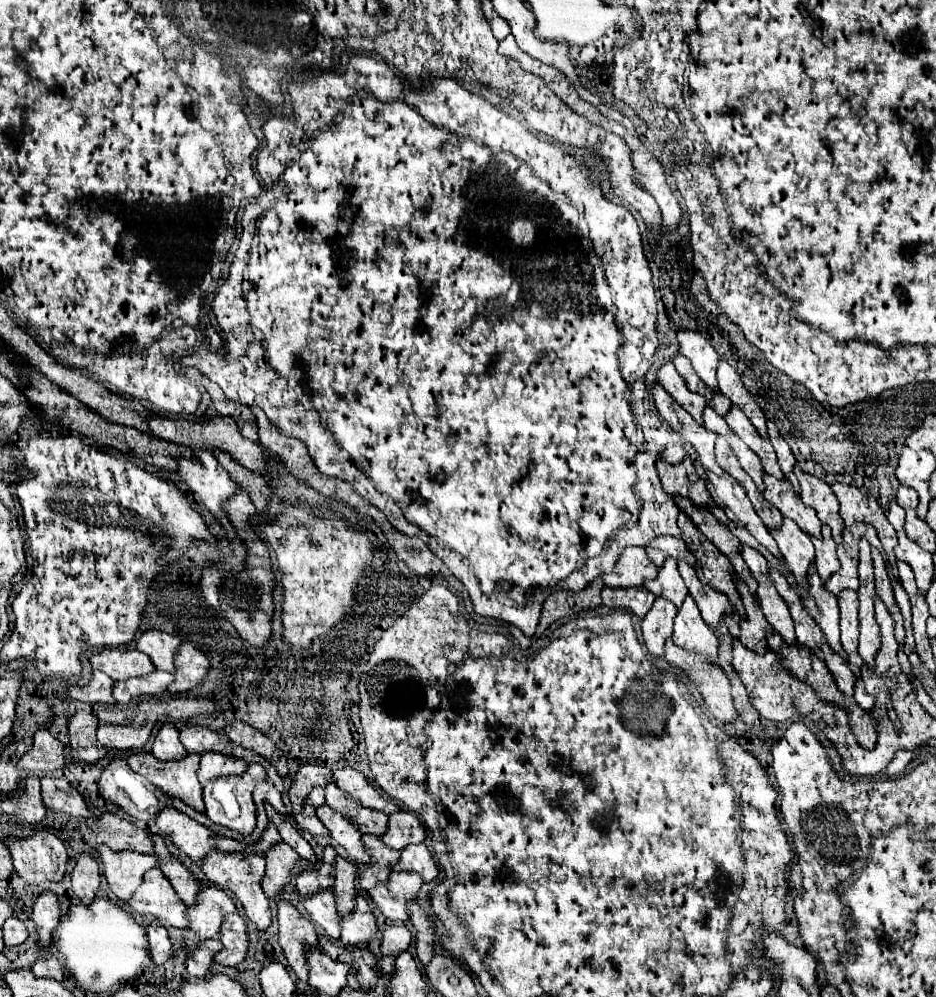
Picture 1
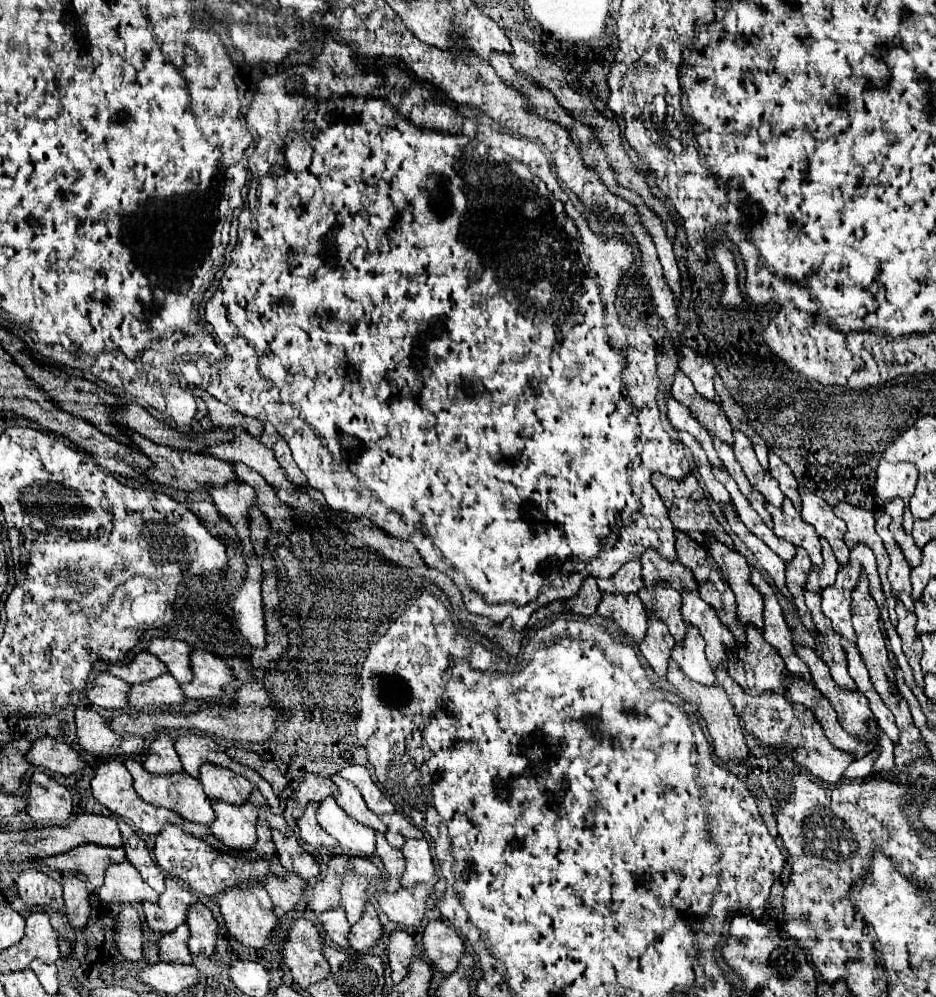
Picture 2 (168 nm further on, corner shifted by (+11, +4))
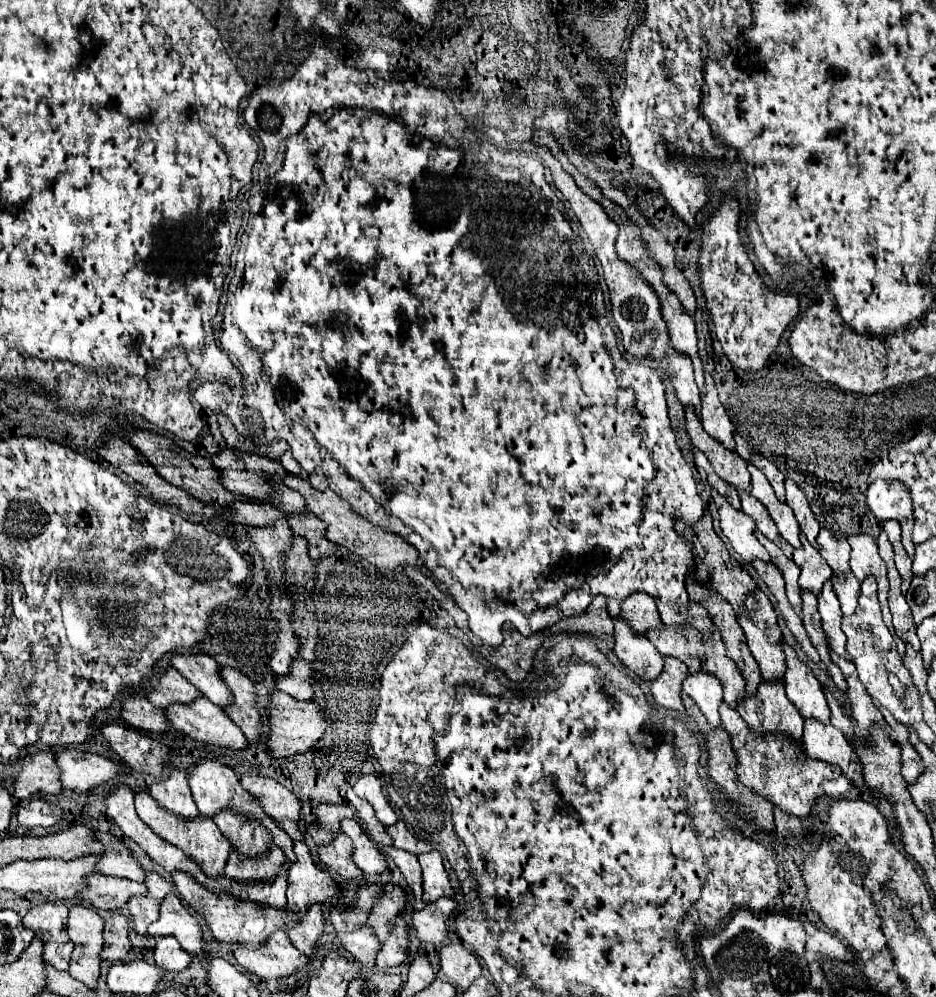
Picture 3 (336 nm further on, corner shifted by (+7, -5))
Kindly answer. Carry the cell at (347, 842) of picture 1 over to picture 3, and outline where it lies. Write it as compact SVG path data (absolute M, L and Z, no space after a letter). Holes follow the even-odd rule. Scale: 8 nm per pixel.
M344 818L340 822L340 830L350 836L354 842L352 860L364 874L380 874L386 868L384 854L376 848L376 844L366 836L366 832L360 828L360 824L354 818Z

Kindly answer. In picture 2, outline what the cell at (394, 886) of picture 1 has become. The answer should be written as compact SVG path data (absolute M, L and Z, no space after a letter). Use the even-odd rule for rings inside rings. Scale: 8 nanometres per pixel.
M416 885L414 889L398 889L396 893L376 893L376 903L382 913L404 927L420 927L426 915L426 897L434 889L430 885Z

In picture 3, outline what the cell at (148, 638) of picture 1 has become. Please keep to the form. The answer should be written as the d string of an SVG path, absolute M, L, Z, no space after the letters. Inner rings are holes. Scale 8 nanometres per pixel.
M172 654L170 664L186 676L190 684L194 684L202 696L206 696L210 702L218 706L226 706L232 696L226 684L222 684L218 676L218 664L206 656L206 654Z

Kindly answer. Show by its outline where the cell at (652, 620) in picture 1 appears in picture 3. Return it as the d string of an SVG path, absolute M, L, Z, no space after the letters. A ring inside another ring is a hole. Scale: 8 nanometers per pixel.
M666 656L662 674L650 682L654 700L664 708L684 712L684 706L680 700L680 690L682 690L682 680L686 674L688 674L688 668L686 668L686 664L682 664L682 660Z

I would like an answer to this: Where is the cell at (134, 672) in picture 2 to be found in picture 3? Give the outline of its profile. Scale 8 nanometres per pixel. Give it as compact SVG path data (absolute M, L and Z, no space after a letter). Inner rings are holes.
M166 668L160 674L158 684L146 694L146 698L158 708L166 708L170 704L188 704L198 696L202 694L174 668Z

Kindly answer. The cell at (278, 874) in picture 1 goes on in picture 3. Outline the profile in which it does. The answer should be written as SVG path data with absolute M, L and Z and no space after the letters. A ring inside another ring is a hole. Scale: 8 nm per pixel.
M312 904L300 918L300 922L296 922L294 926L286 928L286 934L290 938L290 942L306 956L312 954L312 948L316 946L320 934L324 930L324 918L322 918L322 908L320 904Z

